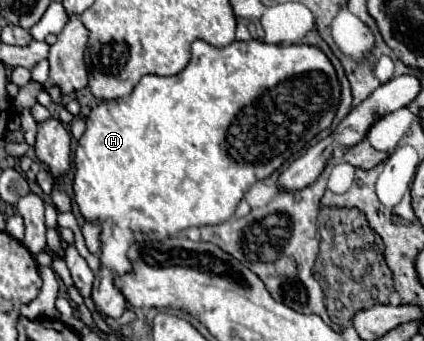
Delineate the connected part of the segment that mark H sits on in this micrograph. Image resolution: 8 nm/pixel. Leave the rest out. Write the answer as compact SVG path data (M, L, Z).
M196 40L194 44L191 44L190 62L188 62L188 66L186 66L180 74L176 74L176 76L154 76L154 74L148 74L148 76L144 76L144 78L138 82L138 86L134 88L134 92L132 92L130 96L121 98L120 100L102 102L102 104L98 104L96 108L92 108L92 112L90 112L88 118L86 118L86 126L88 126L88 128L86 128L86 132L82 134L82 138L78 140L78 146L76 146L76 152L74 152L74 200L76 200L76 204L78 204L78 208L80 208L82 216L84 216L84 220L86 220L86 222L98 222L100 228L102 228L102 232L100 232L100 270L96 272L96 280L94 280L94 288L92 288L92 300L94 300L94 304L96 304L96 310L98 310L100 314L106 314L106 316L112 316L112 318L120 318L120 316L122 316L122 312L124 312L124 308L126 308L126 300L124 300L124 294L114 286L114 280L116 280L116 276L124 276L124 274L128 274L128 272L132 270L132 264L130 264L126 252L128 252L128 248L136 242L134 236L146 236L146 240L166 240L166 238L178 236L182 230L192 228L192 226L214 226L214 224L222 224L222 222L230 220L230 218L234 216L234 212L236 212L240 200L244 198L244 192L246 192L256 180L268 178L268 176L270 176L276 168L280 168L292 154L298 154L318 132L330 128L330 124L332 124L332 120L334 120L334 114L336 114L336 108L338 108L338 102L340 102L340 84L338 84L338 80L336 80L336 72L334 72L334 68L332 68L330 60L324 56L324 52L318 50L318 48L314 48L314 46L308 46L308 44L272 46L272 44L264 44L264 42L260 42L260 40L250 40L250 42L232 42L232 44L226 46L226 48L214 48L214 46L210 46L208 42L204 42L204 40Z

